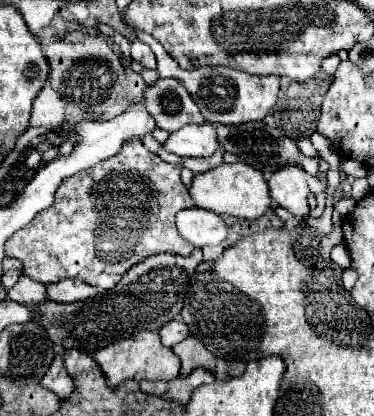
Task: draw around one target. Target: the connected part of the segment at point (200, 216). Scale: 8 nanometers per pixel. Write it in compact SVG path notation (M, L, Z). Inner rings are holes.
M191 207L177 213L177 231L193 247L219 245L227 237L225 221L205 209Z

